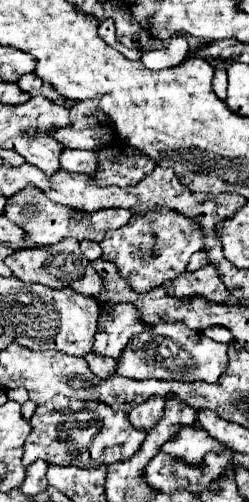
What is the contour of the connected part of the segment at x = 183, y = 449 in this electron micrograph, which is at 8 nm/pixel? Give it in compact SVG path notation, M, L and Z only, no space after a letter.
M194 424L180 426L176 436L166 444L162 444L162 452L198 468L200 464L204 464L204 456L208 452L222 452L222 450L228 448L224 448L224 444L216 444L216 440L212 440L212 436L204 432L204 428L196 428Z

